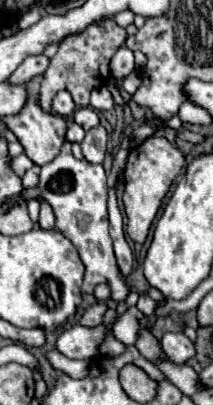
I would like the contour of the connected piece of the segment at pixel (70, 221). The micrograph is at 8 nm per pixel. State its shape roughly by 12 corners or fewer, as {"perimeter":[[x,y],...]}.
{"perimeter":[[72,144],[42,166],[24,202],[52,206],[56,228],[86,266],[82,292],[106,282],[128,296],[106,212],[102,164]]}

